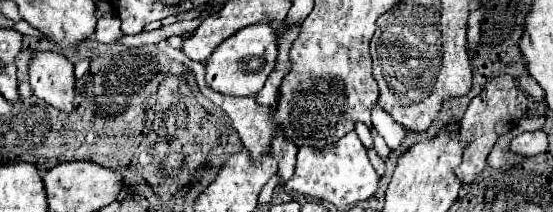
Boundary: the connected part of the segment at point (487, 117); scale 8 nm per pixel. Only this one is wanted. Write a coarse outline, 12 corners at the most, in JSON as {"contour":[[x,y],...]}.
{"contour":[[510,75],[490,79],[460,121],[454,175],[478,181],[496,139],[526,113]]}

